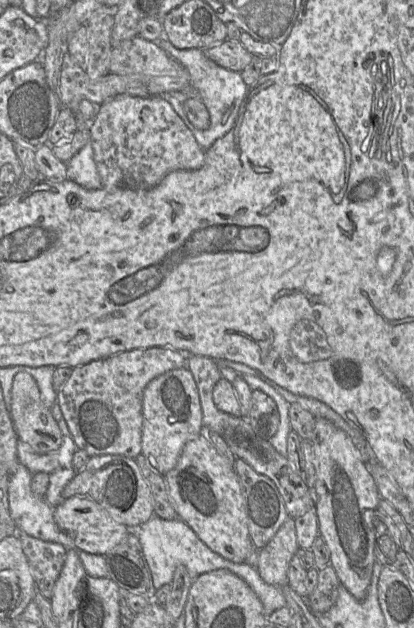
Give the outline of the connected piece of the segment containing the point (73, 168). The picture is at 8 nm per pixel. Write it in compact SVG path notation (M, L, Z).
M90 143L67 161L66 166L69 180L88 190L103 188Z

